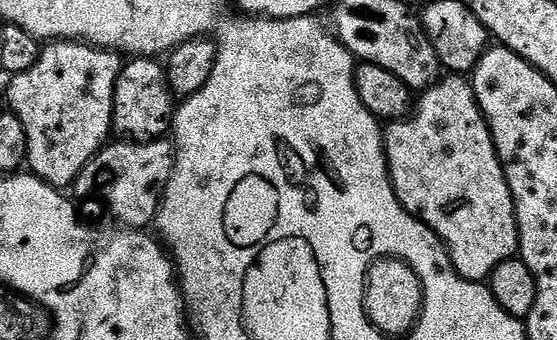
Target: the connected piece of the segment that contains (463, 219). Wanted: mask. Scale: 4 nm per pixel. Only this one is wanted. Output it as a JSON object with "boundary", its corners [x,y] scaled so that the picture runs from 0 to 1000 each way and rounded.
{"boundary":[[[797,224],[759,268],[736,341],[695,374],[689,447],[697,459],[697,506],[715,588],[734,624],[750,624],[752,638],[788,694],[811,762],[811,791],[826,815],[846,829],[882,821],[887,788],[932,738],[934,685],[926,668],[919,568],[887,435],[876,359],[838,226]]]}

